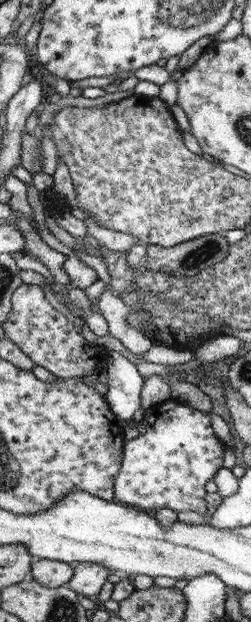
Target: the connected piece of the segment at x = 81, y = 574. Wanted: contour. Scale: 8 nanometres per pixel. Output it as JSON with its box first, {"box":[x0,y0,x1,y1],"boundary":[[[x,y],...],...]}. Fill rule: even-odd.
{"box":[67,563,109,597],"boundary":[[[95,563],[75,564],[74,574],[67,585],[81,597],[95,597],[109,576],[107,567]]]}

